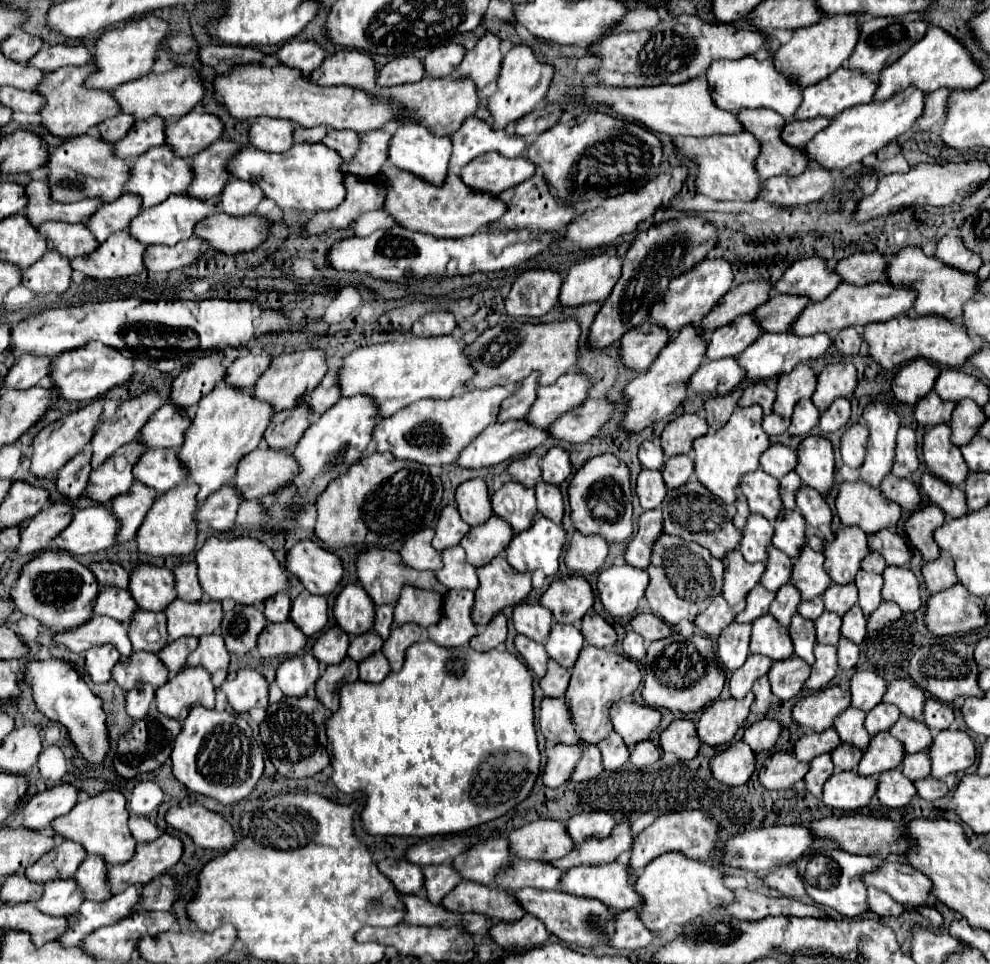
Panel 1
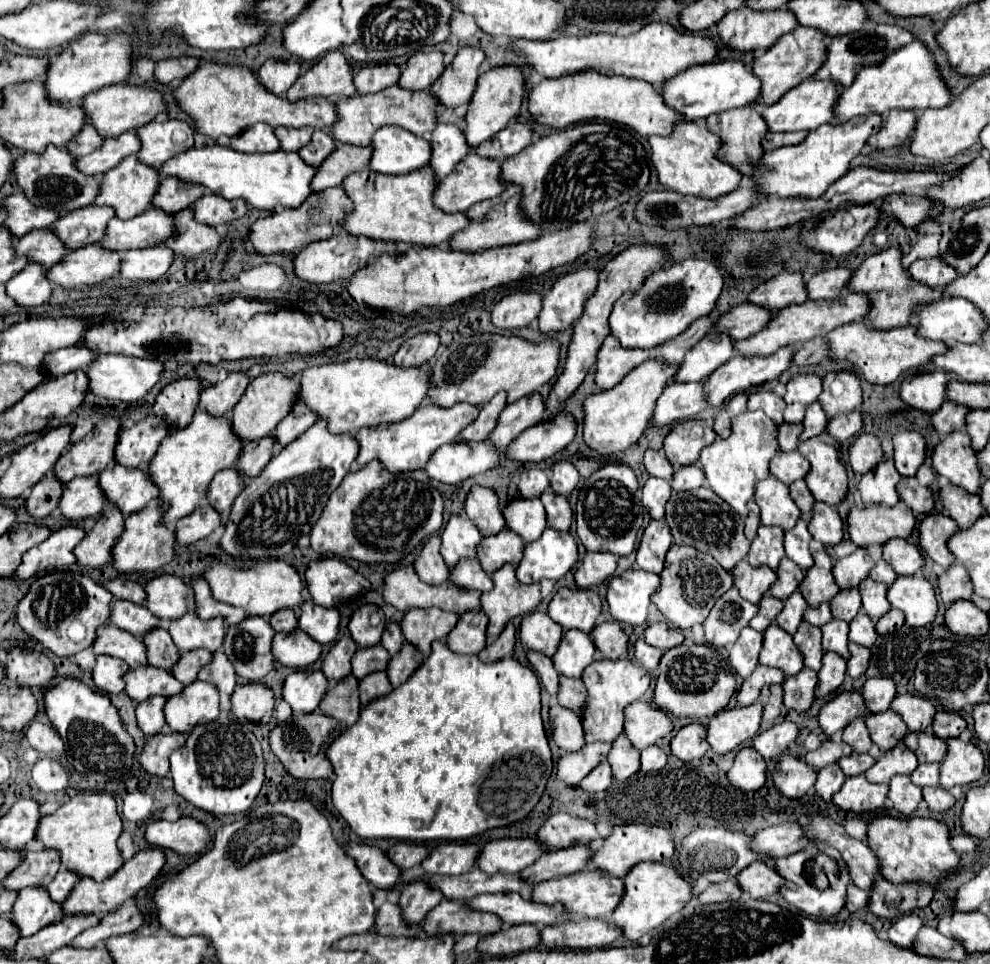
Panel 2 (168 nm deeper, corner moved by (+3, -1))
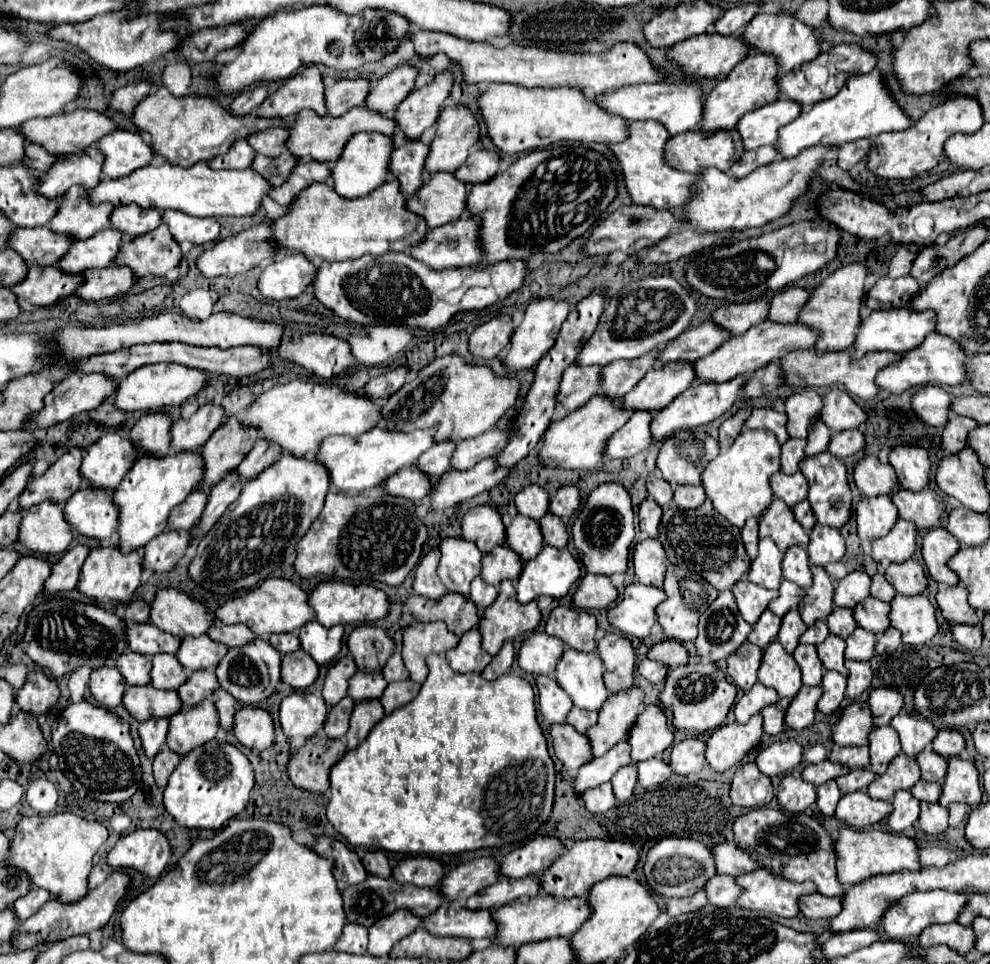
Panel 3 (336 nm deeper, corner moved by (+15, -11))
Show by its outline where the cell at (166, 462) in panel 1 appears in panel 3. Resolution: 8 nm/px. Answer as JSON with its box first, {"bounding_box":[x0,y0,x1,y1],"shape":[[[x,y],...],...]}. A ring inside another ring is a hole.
{"bounding_box":[65,488,119,540],"shape":[[[79,488],[65,504],[65,516],[77,534],[107,540],[117,532],[119,510],[105,488]]]}

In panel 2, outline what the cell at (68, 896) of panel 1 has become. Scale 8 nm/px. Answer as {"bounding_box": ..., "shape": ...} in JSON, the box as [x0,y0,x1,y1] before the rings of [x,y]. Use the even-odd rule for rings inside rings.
{"bounding_box":[11,888,61,936],"shape":[[[45,888],[21,890],[11,912],[11,922],[19,928],[21,936],[33,936],[41,928],[61,918],[61,904],[53,902]]]}

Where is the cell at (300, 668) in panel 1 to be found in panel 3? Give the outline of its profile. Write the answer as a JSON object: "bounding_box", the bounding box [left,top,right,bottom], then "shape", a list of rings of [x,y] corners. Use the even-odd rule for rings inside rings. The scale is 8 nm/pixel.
{"bounding_box":[279,692,327,736],"shape":[[[293,692],[281,700],[279,720],[283,732],[291,736],[315,736],[325,722],[327,704],[321,696],[309,692]]]}

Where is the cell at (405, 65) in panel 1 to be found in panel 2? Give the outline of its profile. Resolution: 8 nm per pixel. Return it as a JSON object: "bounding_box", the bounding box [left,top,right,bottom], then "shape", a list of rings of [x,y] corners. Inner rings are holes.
{"bounding_box":[353,64,401,94],"shape":[[[375,64],[365,66],[353,76],[353,84],[357,86],[357,94],[377,94],[393,84],[397,84],[401,70],[395,64]]]}

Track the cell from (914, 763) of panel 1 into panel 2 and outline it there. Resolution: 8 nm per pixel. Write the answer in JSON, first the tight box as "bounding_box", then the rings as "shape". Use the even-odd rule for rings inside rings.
{"bounding_box":[911,764,939,786],"shape":[[[919,764],[911,774],[913,784],[917,786],[937,786],[939,784],[939,764]]]}

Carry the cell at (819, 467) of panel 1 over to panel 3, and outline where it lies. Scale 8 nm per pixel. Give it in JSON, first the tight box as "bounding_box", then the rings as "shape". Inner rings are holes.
{"bounding_box":[799,452,851,528],"shape":[[[819,452],[817,456],[805,456],[801,460],[799,468],[809,482],[807,500],[811,504],[811,510],[813,510],[817,522],[825,524],[825,526],[841,528],[849,520],[849,514],[851,514],[851,488],[849,488],[845,464],[829,452]]]}

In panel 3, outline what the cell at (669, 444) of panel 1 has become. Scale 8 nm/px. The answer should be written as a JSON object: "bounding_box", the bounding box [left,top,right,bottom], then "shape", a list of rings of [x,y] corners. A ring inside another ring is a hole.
{"bounding_box":[657,430,719,484],"shape":[[[677,430],[663,440],[657,468],[671,484],[701,484],[701,468],[719,454],[719,444],[707,432]]]}

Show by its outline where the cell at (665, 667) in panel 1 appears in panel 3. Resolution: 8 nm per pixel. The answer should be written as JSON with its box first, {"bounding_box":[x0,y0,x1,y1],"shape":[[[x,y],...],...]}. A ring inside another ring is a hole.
{"bounding_box":[659,664,737,732],"shape":[[[683,664],[667,672],[659,702],[671,712],[671,722],[675,728],[687,728],[695,732],[711,732],[723,724],[731,704],[735,702],[737,688],[729,682],[725,672],[715,664]]]}

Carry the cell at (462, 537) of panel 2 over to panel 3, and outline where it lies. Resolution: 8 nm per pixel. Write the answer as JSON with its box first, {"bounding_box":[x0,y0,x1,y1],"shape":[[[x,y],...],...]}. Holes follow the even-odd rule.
{"bounding_box":[437,538,483,594],"shape":[[[443,538],[439,542],[441,560],[437,574],[449,592],[469,594],[469,584],[479,576],[483,554],[479,548],[465,538]]]}

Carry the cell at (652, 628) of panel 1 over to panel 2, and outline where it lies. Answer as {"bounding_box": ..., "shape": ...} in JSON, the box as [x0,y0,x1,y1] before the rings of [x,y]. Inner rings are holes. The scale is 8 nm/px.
{"bounding_box":[645,622,685,652],"shape":[[[657,622],[645,630],[645,642],[665,652],[665,650],[671,650],[673,646],[681,646],[685,642],[685,636],[681,630],[665,622]]]}

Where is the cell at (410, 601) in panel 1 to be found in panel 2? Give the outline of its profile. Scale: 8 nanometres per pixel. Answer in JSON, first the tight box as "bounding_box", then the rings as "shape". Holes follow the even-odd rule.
{"bounding_box":[401,608,457,656],"shape":[[[439,608],[429,610],[409,610],[401,622],[403,636],[411,642],[423,656],[431,654],[431,642],[445,640],[449,630],[457,624],[457,614]]]}

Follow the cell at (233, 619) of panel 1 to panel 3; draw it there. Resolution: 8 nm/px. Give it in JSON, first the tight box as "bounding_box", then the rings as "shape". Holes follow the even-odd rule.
{"bounding_box":[215,636,281,706],"shape":[[[257,636],[251,642],[247,642],[245,646],[229,648],[229,652],[217,664],[215,674],[217,674],[219,686],[223,690],[227,690],[237,702],[255,706],[255,704],[263,702],[265,698],[269,698],[281,684],[279,668],[281,668],[281,654],[267,640]]]}

